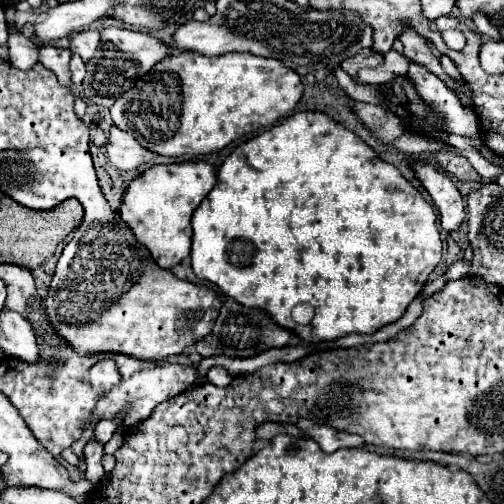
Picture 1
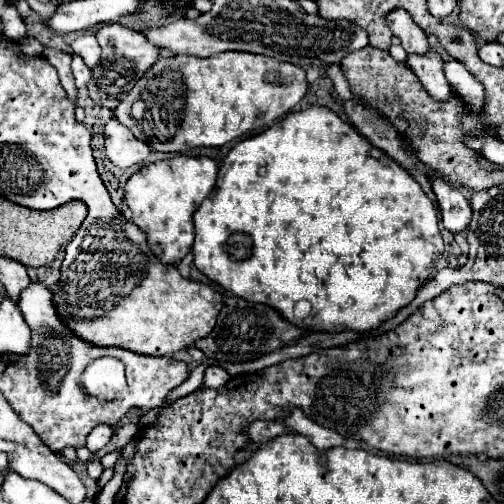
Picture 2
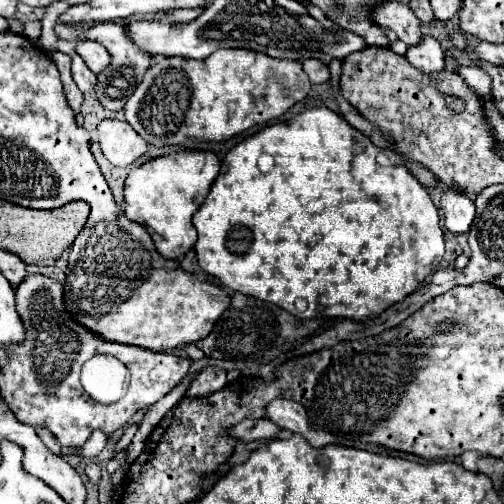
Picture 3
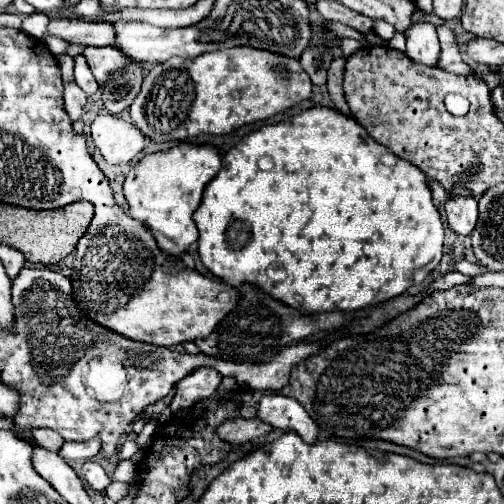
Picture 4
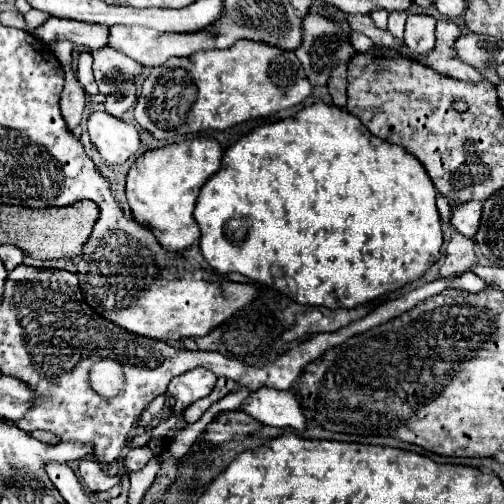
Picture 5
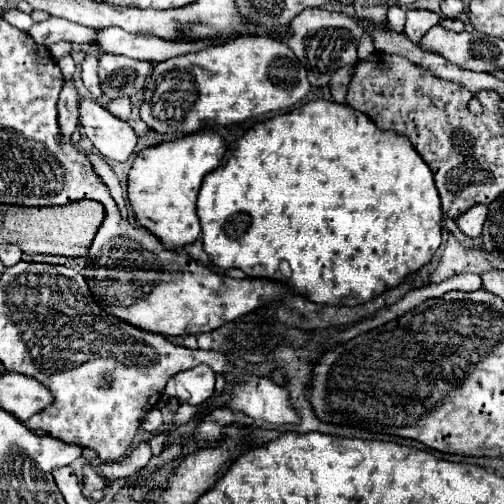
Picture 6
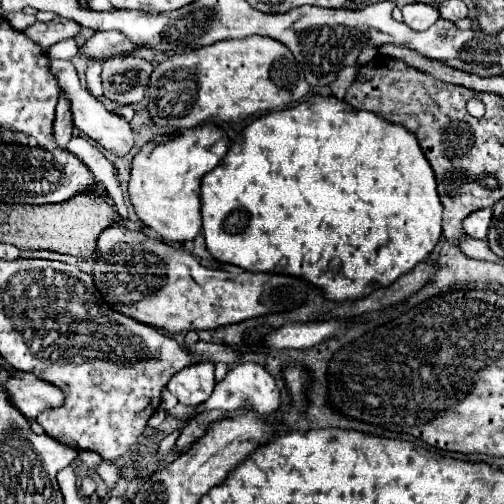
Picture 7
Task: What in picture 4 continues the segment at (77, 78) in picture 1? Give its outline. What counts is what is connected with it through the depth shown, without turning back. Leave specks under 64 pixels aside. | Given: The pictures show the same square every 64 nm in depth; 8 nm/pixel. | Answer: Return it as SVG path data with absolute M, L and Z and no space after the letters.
M78 54L78 56L74 58L74 62L76 62L76 64L74 64L74 78L76 78L78 86L80 86L88 96L96 94L98 84L96 84L96 80L94 80L92 72L90 72L90 66L88 66L86 58L84 58L82 54Z

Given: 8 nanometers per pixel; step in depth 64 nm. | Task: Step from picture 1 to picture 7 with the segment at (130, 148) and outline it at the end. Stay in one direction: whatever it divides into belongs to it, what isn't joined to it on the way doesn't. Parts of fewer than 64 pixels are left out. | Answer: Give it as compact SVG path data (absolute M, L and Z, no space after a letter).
M50 58L50 72L58 80L58 86L60 86L60 90L64 92L64 96L66 96L66 100L70 104L70 112L72 112L72 118L74 118L74 128L78 128L86 136L94 138L96 142L100 142L106 150L110 150L116 156L128 154L128 150L132 148L132 130L130 130L130 124L120 114L108 112L98 98L94 98L88 90L84 90L80 86L78 74L76 74L76 68L72 66L72 62Z

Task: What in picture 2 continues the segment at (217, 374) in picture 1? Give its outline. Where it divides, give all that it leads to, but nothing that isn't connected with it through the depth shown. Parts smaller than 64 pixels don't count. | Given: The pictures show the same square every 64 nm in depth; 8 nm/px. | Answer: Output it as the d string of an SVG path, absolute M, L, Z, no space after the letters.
M208 366L204 372L204 380L202 380L200 388L214 388L216 390L216 388L224 386L228 380L230 380L230 376L222 366Z

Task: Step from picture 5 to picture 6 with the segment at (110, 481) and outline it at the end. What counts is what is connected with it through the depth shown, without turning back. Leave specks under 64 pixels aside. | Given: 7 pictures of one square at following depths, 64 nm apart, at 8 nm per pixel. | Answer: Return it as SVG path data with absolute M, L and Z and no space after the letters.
M88 464L88 466L84 466L84 488L88 490L88 492L92 492L92 490L100 490L100 488L104 488L108 482Z

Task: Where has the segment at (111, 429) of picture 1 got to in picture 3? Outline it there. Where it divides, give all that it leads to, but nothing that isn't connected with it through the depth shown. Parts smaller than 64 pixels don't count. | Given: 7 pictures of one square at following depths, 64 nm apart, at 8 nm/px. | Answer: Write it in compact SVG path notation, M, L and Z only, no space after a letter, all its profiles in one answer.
M94 432L94 434L86 440L86 444L80 446L78 456L80 456L80 458L94 458L94 456L98 456L98 454L104 450L106 442L108 442L108 438L104 436L104 432Z

